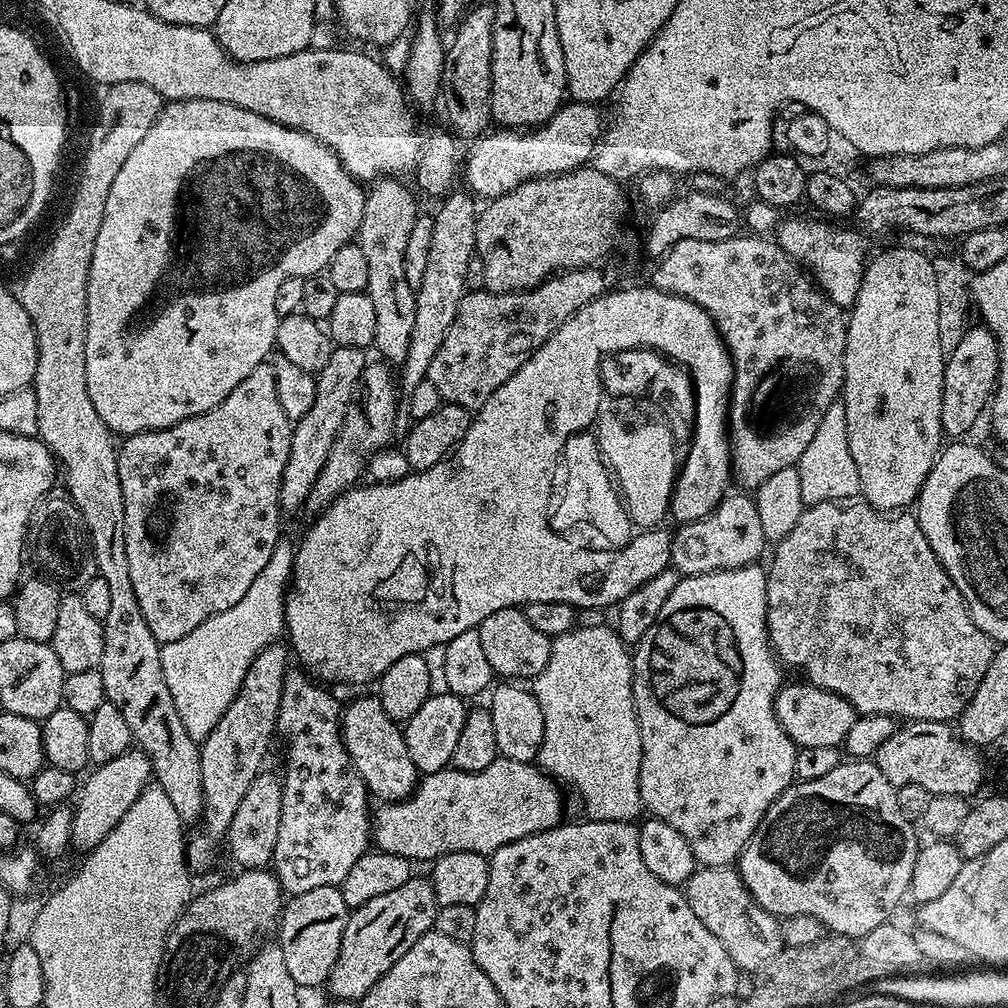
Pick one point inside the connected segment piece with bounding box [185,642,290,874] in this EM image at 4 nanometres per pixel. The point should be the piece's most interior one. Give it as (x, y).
(231, 756)

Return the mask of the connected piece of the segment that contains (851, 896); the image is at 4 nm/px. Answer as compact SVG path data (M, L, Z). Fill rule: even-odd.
M852 758L847 762L841 762L837 768L830 770L830 774L814 778L814 782L794 782L770 806L770 810L766 810L764 823L758 826L758 830L754 830L750 842L742 850L738 871L742 882L748 887L748 893L755 898L758 906L762 906L762 910L766 910L771 916L783 918L794 914L810 914L810 918L818 918L818 922L822 922L829 933L838 936L859 938L870 934L874 926L889 923L891 916L888 915L899 906L900 899L908 896L910 874L914 874L914 858L918 851L916 832L912 829L907 814L900 809L900 800L896 796L899 796L898 789L886 782L882 770L878 770L875 762L868 758Z

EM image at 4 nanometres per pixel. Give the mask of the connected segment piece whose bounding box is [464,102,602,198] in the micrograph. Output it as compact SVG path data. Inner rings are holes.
M568 102L548 121L531 130L492 130L471 141L469 148L472 149L464 164L467 187L477 197L495 198L527 180L537 180L540 176L561 176L563 172L585 167L591 161L592 151L602 135L600 110L594 104Z

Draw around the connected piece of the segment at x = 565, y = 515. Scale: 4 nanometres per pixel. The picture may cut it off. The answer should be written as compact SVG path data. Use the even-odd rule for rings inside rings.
M579 432L567 439L568 474L570 480L562 486L564 492L554 504L550 523L555 532L560 533L579 548L589 548L599 552L613 552L626 546L634 535L634 525L624 506L623 499L609 472L600 447L593 433Z

